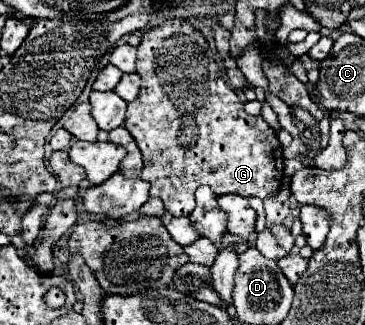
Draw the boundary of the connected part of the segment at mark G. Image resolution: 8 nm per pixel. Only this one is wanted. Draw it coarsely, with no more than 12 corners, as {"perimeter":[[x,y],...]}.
{"perimeter":[[191,25],[137,47],[127,131],[173,215],[273,197],[277,133]]}

